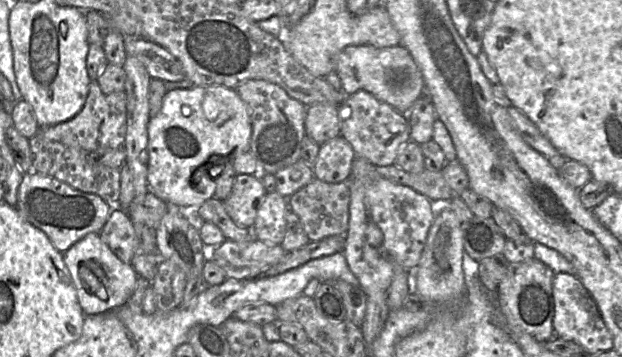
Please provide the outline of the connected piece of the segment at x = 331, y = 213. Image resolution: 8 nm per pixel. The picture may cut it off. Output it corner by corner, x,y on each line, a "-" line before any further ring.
314,178
288,198
289,209
299,218
311,242
329,236
345,235
350,220
350,189
348,182
328,183

